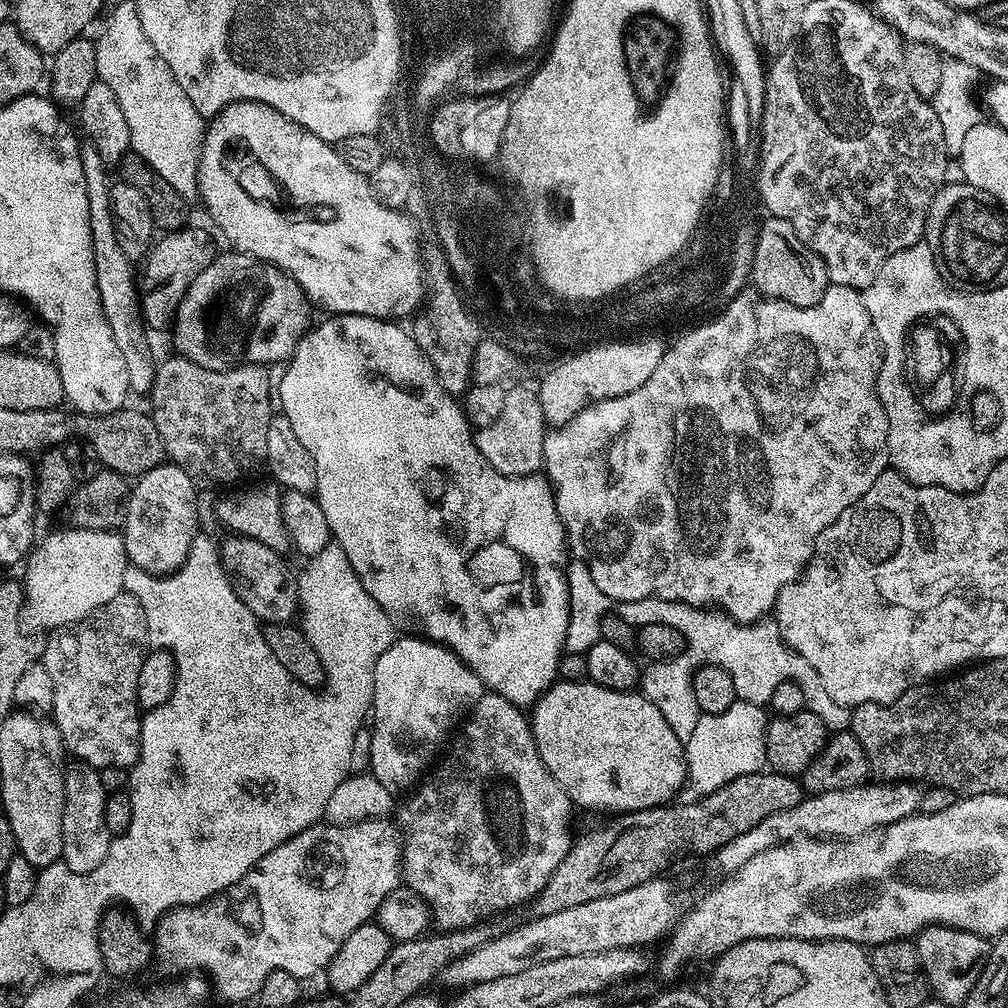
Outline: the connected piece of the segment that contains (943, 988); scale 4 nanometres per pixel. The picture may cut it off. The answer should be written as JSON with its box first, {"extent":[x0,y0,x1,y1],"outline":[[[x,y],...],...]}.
{"extent":[914,924,986,1006],"outline":[[[930,924],[916,933],[914,943],[920,959],[920,971],[928,981],[931,995],[946,1006],[963,1005],[976,981],[978,965],[986,955],[985,937],[946,924]]]}

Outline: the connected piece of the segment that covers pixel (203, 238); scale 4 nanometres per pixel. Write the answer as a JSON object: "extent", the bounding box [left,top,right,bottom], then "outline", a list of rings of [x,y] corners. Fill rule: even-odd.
{"extent":[142,227,218,317],"outline":[[[192,227],[169,231],[151,245],[146,256],[148,269],[142,272],[142,312],[145,317],[171,317],[182,302],[186,290],[190,290],[194,278],[198,278],[198,274],[202,274],[202,270],[206,270],[206,266],[210,266],[210,262],[216,259],[218,247],[212,241],[211,234],[204,228]]]}

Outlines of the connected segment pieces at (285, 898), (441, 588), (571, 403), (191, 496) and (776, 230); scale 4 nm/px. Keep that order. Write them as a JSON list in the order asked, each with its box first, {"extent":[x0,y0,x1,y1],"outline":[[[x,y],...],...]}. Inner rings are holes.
[{"extent":[154,819,402,1004],"outline":[[[391,819],[363,820],[357,824],[330,824],[321,822],[312,824],[309,828],[303,828],[298,834],[294,834],[286,842],[282,842],[270,854],[266,854],[248,871],[248,873],[223,894],[217,894],[203,904],[186,904],[182,908],[173,908],[171,912],[165,912],[154,925],[156,940],[154,939],[154,952],[157,957],[164,959],[172,968],[184,968],[180,970],[199,970],[210,981],[210,988],[224,1000],[232,1004],[240,1004],[243,1000],[259,997],[262,982],[266,980],[266,974],[272,974],[274,970],[286,970],[290,974],[307,978],[315,972],[323,973],[328,964],[334,958],[334,954],[342,946],[342,942],[358,926],[369,923],[379,913],[380,903],[401,883],[402,861],[400,849],[402,837],[395,823]]]},{"extent":[278,314,568,706],"outline":[[[332,314],[324,319],[328,320],[322,321],[317,328],[316,325],[309,327],[304,337],[300,339],[300,344],[296,347],[296,353],[287,361],[288,369],[278,384],[278,404],[279,407],[280,404],[284,407],[281,409],[283,415],[287,416],[290,426],[294,426],[294,434],[298,434],[298,442],[302,442],[306,446],[306,450],[310,450],[310,454],[314,458],[316,469],[318,470],[318,482],[316,483],[314,495],[317,502],[322,506],[322,514],[326,514],[326,522],[330,526],[335,543],[346,554],[346,558],[350,558],[350,566],[354,566],[354,570],[358,574],[362,586],[366,586],[370,598],[374,598],[374,602],[378,602],[378,606],[382,606],[384,613],[392,619],[393,625],[400,627],[401,624],[404,630],[415,630],[417,633],[423,634],[427,639],[434,640],[438,644],[443,644],[445,648],[450,649],[458,658],[462,658],[462,662],[466,666],[470,666],[470,670],[474,674],[478,674],[478,678],[482,681],[487,691],[497,692],[502,698],[509,700],[511,704],[521,706],[535,704],[543,692],[551,688],[557,679],[559,660],[565,651],[564,638],[568,624],[568,590],[567,578],[565,576],[566,541],[564,539],[564,527],[558,518],[552,485],[549,484],[547,475],[507,476],[506,474],[498,474],[498,470],[494,470],[494,466],[490,466],[490,462],[486,462],[486,458],[482,458],[482,454],[476,445],[474,429],[468,423],[468,417],[463,407],[458,403],[457,397],[450,395],[442,386],[442,382],[438,378],[438,374],[434,370],[430,358],[420,349],[420,341],[416,339],[415,335],[409,329],[407,332],[406,329],[400,328],[404,326],[401,326],[399,323],[391,320],[380,320],[376,316]]]},{"extent":[538,336,666,426],"outline":[[[647,336],[628,338],[632,340],[612,340],[609,344],[598,342],[593,351],[585,352],[575,360],[561,359],[559,364],[545,374],[544,381],[538,387],[545,421],[549,425],[559,426],[577,416],[590,404],[638,390],[638,386],[642,386],[646,378],[658,370],[658,362],[662,362],[666,351],[666,344]],[[644,338],[645,340],[640,340]]]},{"extent":[122,462,200,576],"outline":[[[171,462],[154,466],[131,485],[122,535],[126,554],[132,566],[148,571],[152,575],[167,576],[170,572],[178,571],[188,561],[188,555],[192,553],[192,543],[198,534],[199,528],[196,527],[200,524],[196,488],[198,489],[197,481],[192,479],[190,473]]]},{"extent":[750,215,829,306],"outline":[[[769,215],[759,225],[759,232],[756,235],[756,248],[753,250],[752,271],[750,275],[751,283],[754,285],[755,291],[761,296],[769,296],[771,300],[781,300],[787,304],[794,306],[810,306],[811,304],[820,303],[822,294],[829,286],[828,271],[822,262],[822,258],[818,254],[814,254],[814,250],[810,250],[806,246],[806,242],[802,242],[802,238],[798,238],[798,234],[794,234],[794,226],[790,226],[790,222],[786,222],[782,218]]]}]

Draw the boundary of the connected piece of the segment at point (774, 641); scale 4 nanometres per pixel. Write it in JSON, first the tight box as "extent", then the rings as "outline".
{"extent":[638,602,820,742],"outline":[[[672,602],[667,608],[666,623],[674,626],[678,634],[682,634],[684,651],[673,656],[671,660],[653,663],[652,676],[645,675],[639,681],[638,688],[642,695],[650,702],[654,702],[654,706],[658,706],[658,710],[662,710],[662,718],[666,718],[670,730],[678,734],[681,742],[686,742],[690,738],[694,726],[702,715],[692,689],[692,673],[702,664],[713,664],[726,670],[726,674],[730,674],[736,684],[739,699],[761,706],[771,701],[774,686],[789,679],[790,664],[791,674],[806,670],[808,684],[816,684],[820,680],[818,670],[814,670],[814,666],[796,662],[800,655],[788,647],[775,630],[755,632],[752,624],[738,624],[725,612],[713,610],[708,606]]]}

